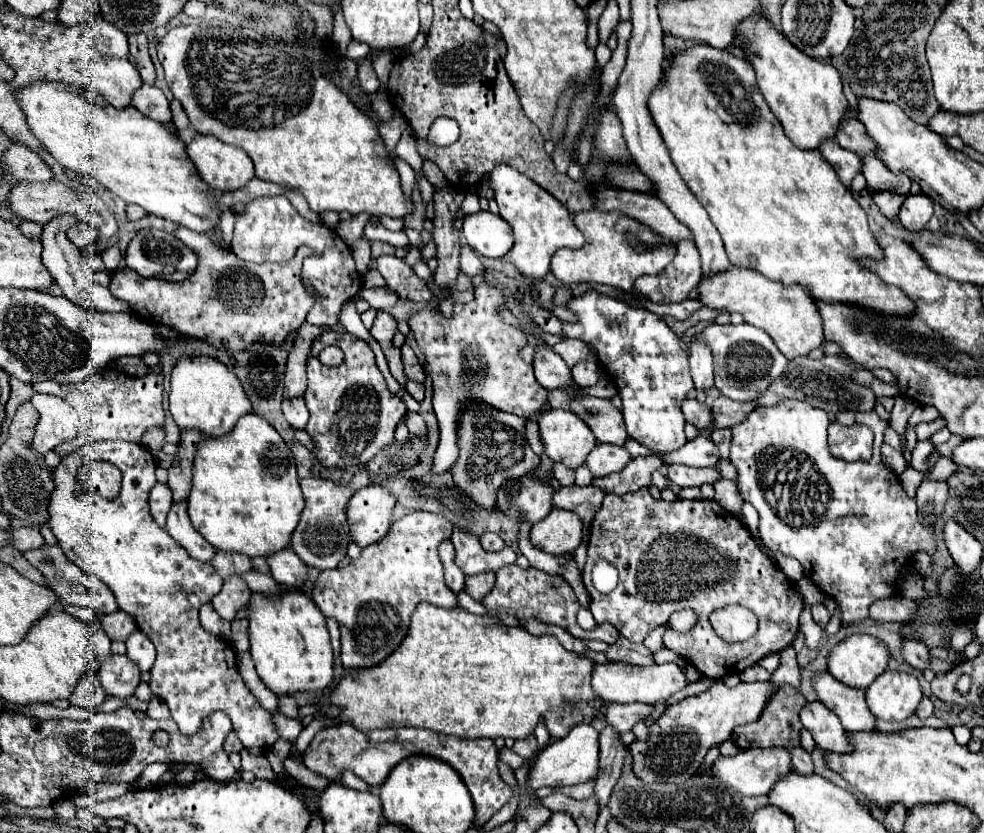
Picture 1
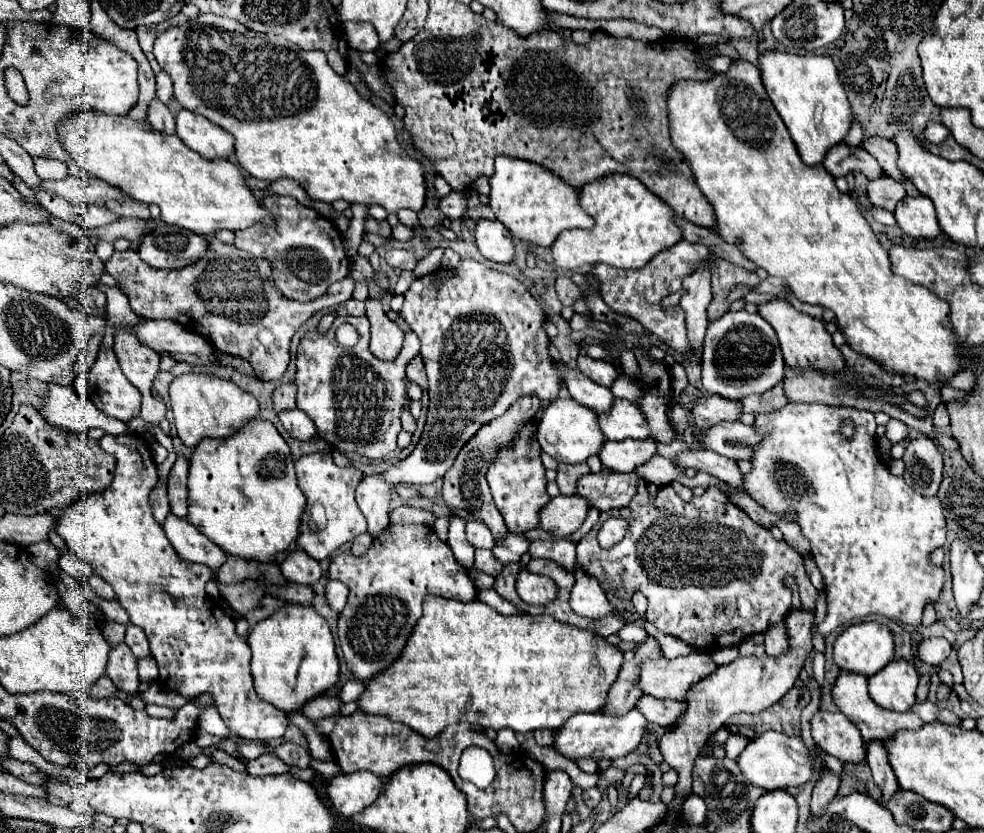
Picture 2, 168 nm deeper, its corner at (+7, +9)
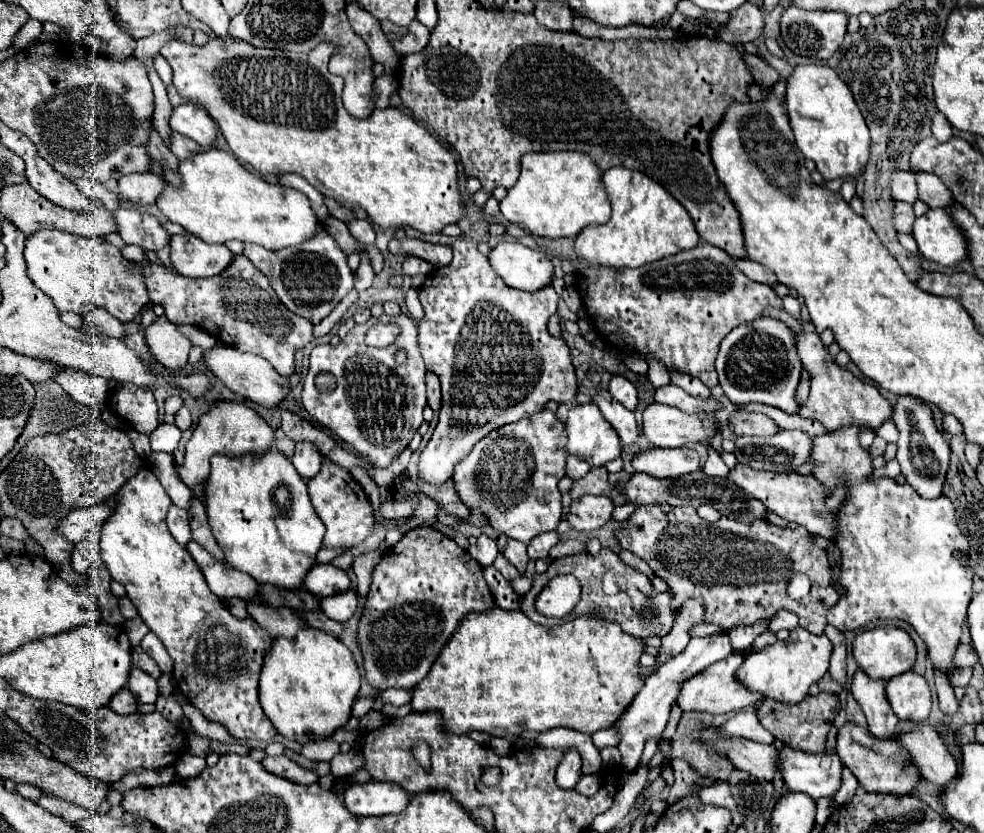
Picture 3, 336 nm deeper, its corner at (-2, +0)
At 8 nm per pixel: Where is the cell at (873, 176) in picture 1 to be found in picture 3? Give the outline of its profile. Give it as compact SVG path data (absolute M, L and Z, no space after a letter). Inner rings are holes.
M895 202L893 204L893 226L895 226L895 230L911 234L913 222L915 222L913 206L907 202Z

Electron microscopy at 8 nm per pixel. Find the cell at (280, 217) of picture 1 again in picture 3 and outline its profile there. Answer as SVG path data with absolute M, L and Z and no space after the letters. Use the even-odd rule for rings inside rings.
M323 228L305 240L301 246L289 246L283 250L265 250L263 246L245 244L243 254L269 278L279 300L295 314L319 324L329 312L353 290L353 270L347 264L345 252L339 248L337 240Z

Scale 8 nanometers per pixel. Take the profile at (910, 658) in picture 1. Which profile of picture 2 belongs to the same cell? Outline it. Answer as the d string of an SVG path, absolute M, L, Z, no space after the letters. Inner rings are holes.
M930 637L918 645L918 655L928 665L940 665L952 651L952 645L944 637Z

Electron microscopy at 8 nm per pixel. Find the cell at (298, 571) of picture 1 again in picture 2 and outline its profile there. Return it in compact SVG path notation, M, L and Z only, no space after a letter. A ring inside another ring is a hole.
M294 551L290 557L286 557L280 569L290 583L298 585L314 585L322 577L320 563L310 555L306 555L304 551Z

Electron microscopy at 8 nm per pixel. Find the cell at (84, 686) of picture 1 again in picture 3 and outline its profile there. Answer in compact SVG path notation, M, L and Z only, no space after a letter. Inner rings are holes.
M123 688L121 692L117 692L117 694L111 698L109 708L111 708L113 712L117 712L117 714L133 714L135 708L137 708L137 700L133 698L133 694L131 694L127 688Z

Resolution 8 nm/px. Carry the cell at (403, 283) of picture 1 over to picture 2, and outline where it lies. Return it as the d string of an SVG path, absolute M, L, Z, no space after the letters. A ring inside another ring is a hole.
M390 249L386 253L386 261L388 261L388 265L400 267L404 271L414 271L414 267L418 263L416 255L412 251L406 251L406 249Z

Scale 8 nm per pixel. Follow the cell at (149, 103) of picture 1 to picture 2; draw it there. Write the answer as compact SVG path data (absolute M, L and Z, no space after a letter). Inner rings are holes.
M154 99L152 105L148 107L148 123L150 123L156 131L160 131L160 133L176 135L174 115L172 115L172 111L170 111L160 99Z

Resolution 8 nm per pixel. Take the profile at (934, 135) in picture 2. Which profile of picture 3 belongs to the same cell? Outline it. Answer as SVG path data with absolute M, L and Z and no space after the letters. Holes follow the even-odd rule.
M937 112L935 116L933 116L933 124L931 124L931 130L933 130L933 136L939 140L939 142L947 142L947 140L951 140L951 124L947 122L947 118L941 114L941 112Z

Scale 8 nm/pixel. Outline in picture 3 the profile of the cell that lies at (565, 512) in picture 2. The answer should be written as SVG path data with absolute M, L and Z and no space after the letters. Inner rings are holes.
M583 496L573 500L565 520L575 532L595 532L613 514L613 502L607 496Z

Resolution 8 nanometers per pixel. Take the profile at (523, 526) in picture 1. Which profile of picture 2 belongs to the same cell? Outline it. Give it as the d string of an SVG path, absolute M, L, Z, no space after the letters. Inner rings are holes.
M552 537L552 541L532 541L530 543L530 555L536 557L546 557L556 561L558 565L562 565L568 571L574 571L574 563L576 563L576 543L570 539L560 539L560 537Z

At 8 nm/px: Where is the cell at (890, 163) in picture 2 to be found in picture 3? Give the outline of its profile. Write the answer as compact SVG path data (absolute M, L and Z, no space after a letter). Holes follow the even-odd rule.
M915 170L913 174L915 174L917 188L919 188L919 200L927 202L931 208L947 206L953 200L951 192L947 190L947 186L943 184L939 176L929 174L929 172L919 172L919 170Z

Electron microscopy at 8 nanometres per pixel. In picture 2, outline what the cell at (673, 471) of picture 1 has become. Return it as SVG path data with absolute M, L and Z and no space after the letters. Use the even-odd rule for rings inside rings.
M684 451L678 455L676 463L684 469L694 467L696 471L706 471L708 475L728 483L730 487L744 491L744 475L740 473L734 459L722 457L714 451Z

